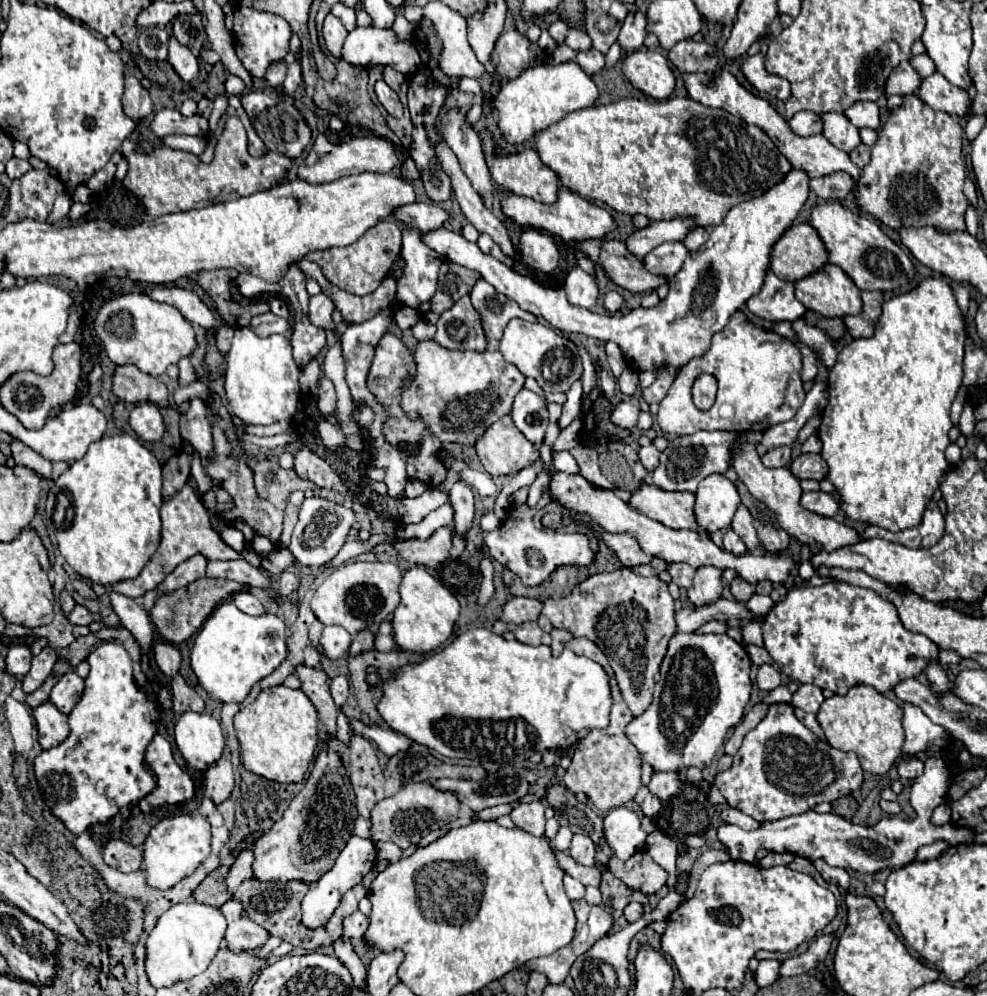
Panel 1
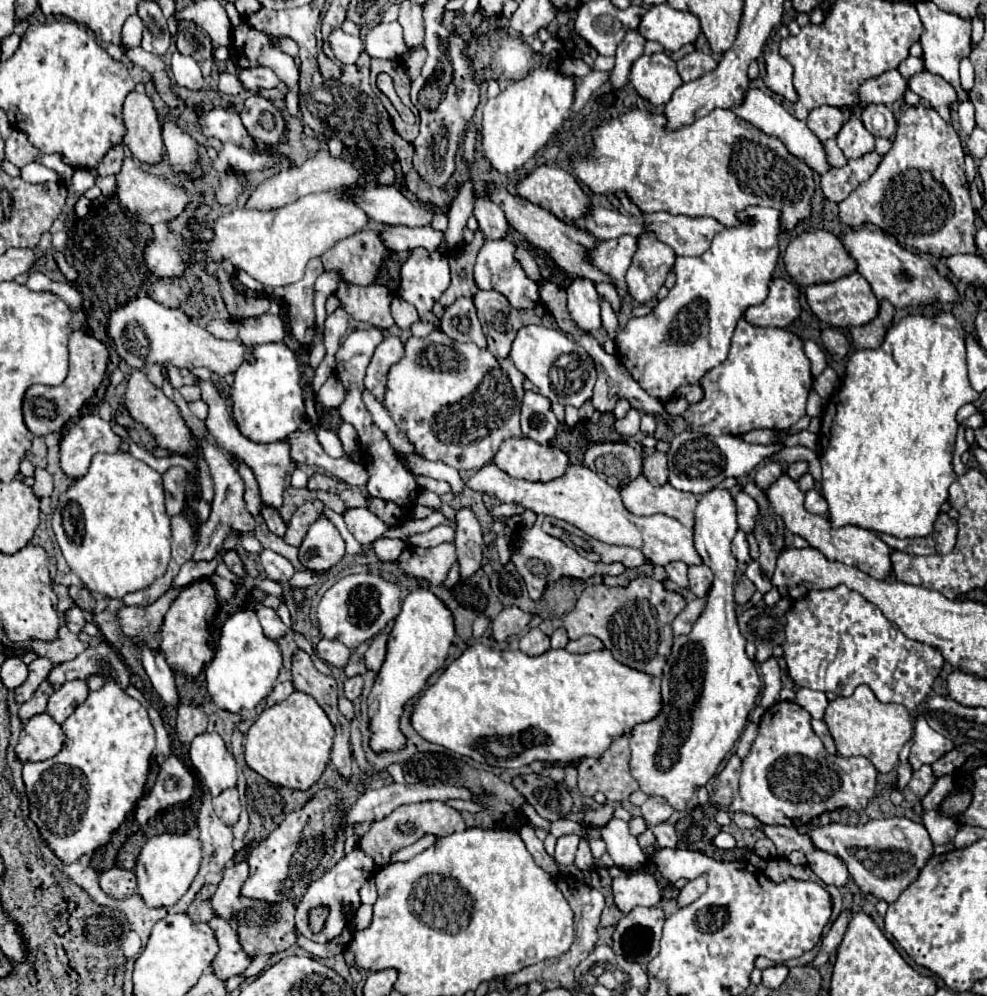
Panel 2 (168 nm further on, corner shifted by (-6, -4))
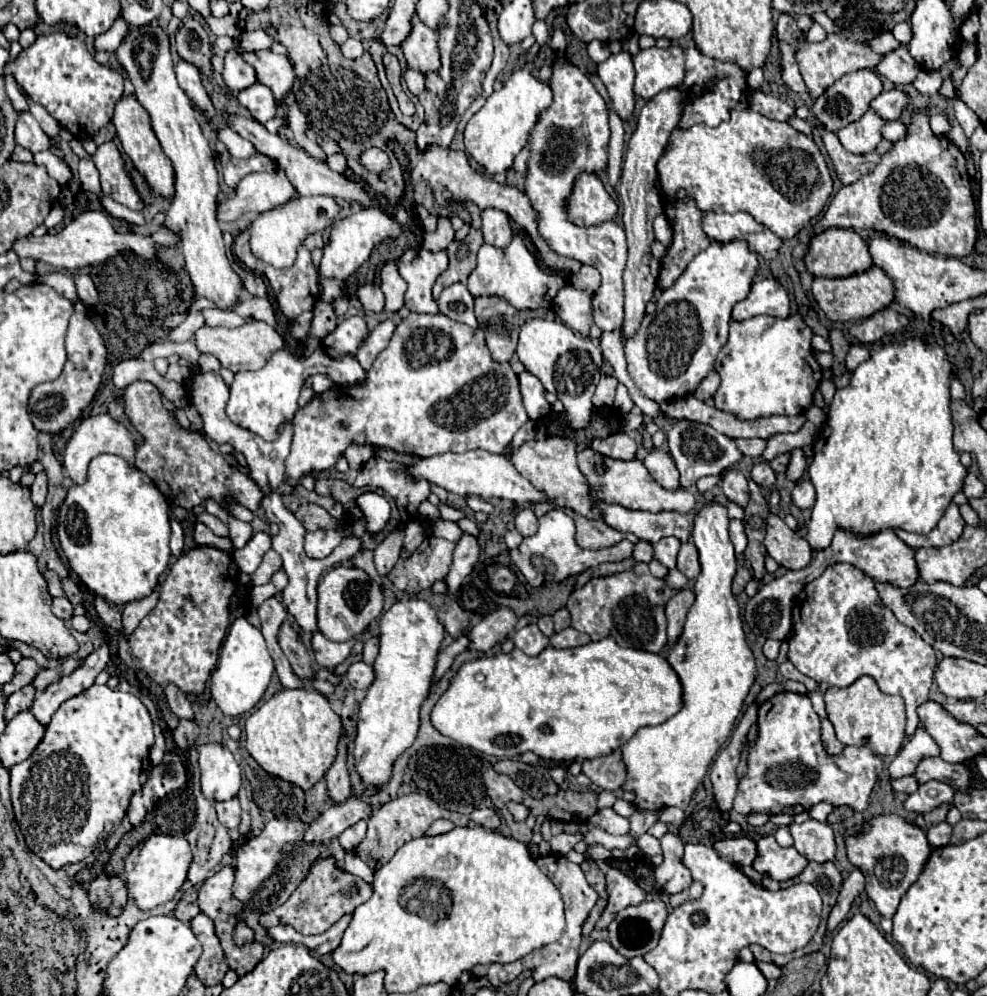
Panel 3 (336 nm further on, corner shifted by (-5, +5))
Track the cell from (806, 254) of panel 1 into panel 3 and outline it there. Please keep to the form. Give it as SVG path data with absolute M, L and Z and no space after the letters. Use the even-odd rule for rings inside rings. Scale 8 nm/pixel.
M826 229L820 235L812 237L804 253L804 261L806 261L806 269L814 277L828 277L828 279L864 273L874 265L868 251L868 243L852 229Z

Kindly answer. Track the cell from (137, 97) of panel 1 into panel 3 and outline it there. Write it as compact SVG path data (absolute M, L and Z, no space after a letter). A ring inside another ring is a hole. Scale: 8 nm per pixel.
M134 95L122 97L118 101L118 105L114 109L112 123L116 127L116 133L118 133L118 139L122 143L124 153L132 159L136 171L146 179L146 183L154 191L154 195L172 201L174 193L176 193L174 191L174 167L172 167L172 161L164 155L162 147L158 145L158 139L154 137L154 131L150 129L150 115L146 113L146 109L142 109L142 105L138 105Z

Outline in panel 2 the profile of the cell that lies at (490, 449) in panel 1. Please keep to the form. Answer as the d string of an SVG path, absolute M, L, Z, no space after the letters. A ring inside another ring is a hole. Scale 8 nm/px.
M507 438L495 454L493 464L511 478L547 482L565 472L569 458L555 446L541 446L529 438Z

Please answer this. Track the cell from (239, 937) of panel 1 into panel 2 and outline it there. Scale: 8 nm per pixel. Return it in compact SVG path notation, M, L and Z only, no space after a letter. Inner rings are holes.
M219 916L209 920L209 926L215 930L217 942L219 942L219 954L215 956L213 970L219 974L219 978L229 980L235 974L241 974L249 968L253 962L253 956L249 956L241 944L237 932L231 928L231 924Z

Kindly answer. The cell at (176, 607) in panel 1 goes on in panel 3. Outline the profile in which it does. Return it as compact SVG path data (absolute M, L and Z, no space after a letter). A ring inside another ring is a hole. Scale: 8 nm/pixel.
M100 597L94 599L94 607L100 615L100 619L104 621L104 625L116 629L116 631L122 631L122 615L120 615L120 609L114 607L114 605L106 605L106 601L102 601Z

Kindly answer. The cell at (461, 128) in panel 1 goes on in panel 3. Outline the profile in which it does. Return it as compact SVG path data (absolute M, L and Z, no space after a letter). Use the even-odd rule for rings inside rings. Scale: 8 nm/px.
M484 209L482 211L482 233L484 241L494 247L508 247L512 241L512 229L510 229L510 219L506 213L498 209Z

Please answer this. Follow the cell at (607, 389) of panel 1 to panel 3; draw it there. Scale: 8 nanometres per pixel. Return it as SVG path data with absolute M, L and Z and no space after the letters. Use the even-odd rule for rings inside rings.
M620 383L618 389L616 389L616 397L614 397L614 407L620 411L620 413L628 413L632 407L634 407L634 401L628 393L628 389Z

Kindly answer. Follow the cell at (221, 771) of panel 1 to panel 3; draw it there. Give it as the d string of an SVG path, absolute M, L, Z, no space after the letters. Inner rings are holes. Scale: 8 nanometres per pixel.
M236 797L230 801L216 803L216 813L218 813L218 821L226 829L236 829L240 825L240 801Z

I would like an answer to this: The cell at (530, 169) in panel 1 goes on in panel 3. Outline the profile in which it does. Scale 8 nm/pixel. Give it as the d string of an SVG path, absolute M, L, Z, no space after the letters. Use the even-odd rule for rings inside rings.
M582 173L576 179L568 213L574 225L598 225L612 221L618 215L618 205L596 175Z

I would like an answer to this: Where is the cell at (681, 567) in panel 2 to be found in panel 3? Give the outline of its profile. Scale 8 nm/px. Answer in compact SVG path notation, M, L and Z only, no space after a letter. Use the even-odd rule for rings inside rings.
M662 537L660 541L652 543L654 547L654 557L668 569L676 567L676 555L680 549L680 541L676 537Z

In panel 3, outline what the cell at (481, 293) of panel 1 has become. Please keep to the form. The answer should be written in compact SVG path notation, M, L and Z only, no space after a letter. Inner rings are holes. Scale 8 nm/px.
M478 297L476 299L476 319L480 329L486 335L486 345L498 363L506 363L512 359L518 343L520 327L534 317L556 319L552 309L536 309L536 311L518 311L508 301L500 297Z

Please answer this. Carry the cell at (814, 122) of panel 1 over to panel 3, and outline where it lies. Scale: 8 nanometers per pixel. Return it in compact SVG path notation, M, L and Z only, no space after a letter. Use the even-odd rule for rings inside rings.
M860 69L860 71L854 71L854 73L846 73L846 77L840 77L830 89L826 89L826 93L822 93L814 105L812 105L812 111L814 111L814 117L832 133L836 133L838 129L858 121L870 107L870 101L874 97L878 97L878 93L882 91L882 81L878 77L878 71L874 69Z

